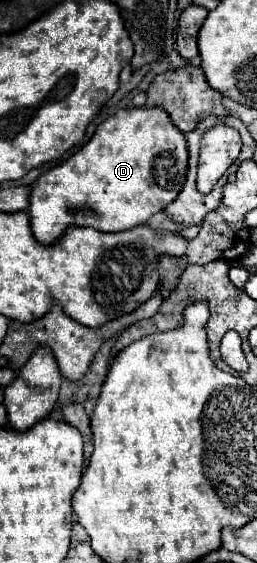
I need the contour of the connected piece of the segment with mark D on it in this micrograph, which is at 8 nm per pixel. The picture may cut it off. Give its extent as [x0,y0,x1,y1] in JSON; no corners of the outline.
[29,107,187,245]

